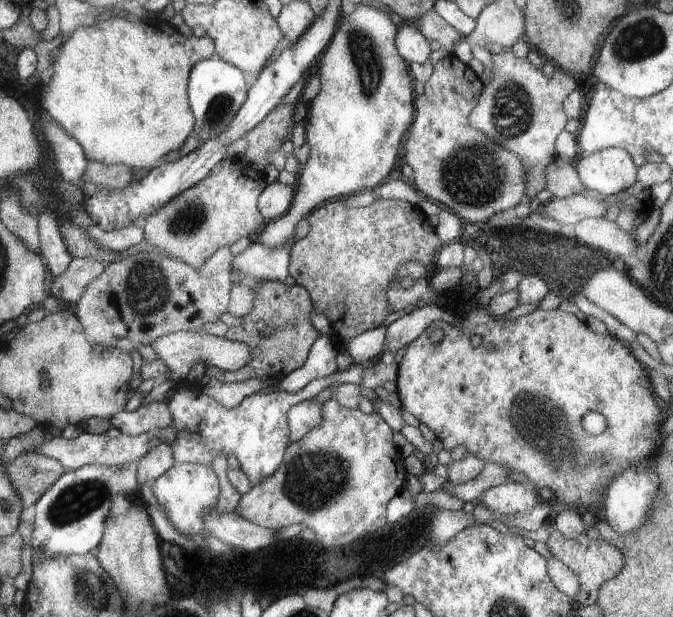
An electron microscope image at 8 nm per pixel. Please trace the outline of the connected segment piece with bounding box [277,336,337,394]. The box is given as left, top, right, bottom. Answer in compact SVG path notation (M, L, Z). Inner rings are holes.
M319 336L309 350L309 358L299 370L289 372L285 378L279 380L277 388L283 392L299 392L311 380L323 380L337 372L337 348L329 336Z

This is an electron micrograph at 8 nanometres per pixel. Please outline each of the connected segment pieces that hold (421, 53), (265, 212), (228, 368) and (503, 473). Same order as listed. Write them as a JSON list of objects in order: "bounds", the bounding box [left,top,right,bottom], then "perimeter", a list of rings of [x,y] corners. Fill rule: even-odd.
[{"bounds":[395,22,431,64],"perimeter":[[[403,22],[397,28],[399,32],[395,36],[395,46],[399,54],[409,64],[425,64],[431,54],[431,48],[429,48],[431,42],[419,32],[419,28],[413,22]]]},{"bounds":[257,182,295,222],"perimeter":[[[281,182],[267,184],[259,196],[259,202],[257,202],[263,220],[273,222],[273,220],[285,216],[285,212],[291,208],[293,196],[295,196],[293,186],[287,186]]]},{"bounds":[151,332,253,384],"perimeter":[[[173,332],[169,336],[157,338],[151,348],[157,352],[157,356],[165,362],[167,370],[169,370],[169,380],[173,384],[177,382],[187,382],[187,374],[191,370],[191,366],[195,366],[197,362],[205,364],[205,368],[219,368],[223,372],[237,372],[239,368],[245,368],[251,358],[253,358],[253,350],[243,344],[243,342],[233,342],[227,338],[217,338],[211,334],[193,334],[193,332]]]},{"bounds":[449,464,511,502],"perimeter":[[[485,464],[481,474],[477,478],[473,478],[471,482],[465,484],[451,484],[449,486],[449,496],[455,496],[459,500],[465,502],[477,502],[477,498],[495,486],[501,486],[503,482],[507,482],[507,476],[511,474],[511,470],[507,466],[497,466],[497,464]]]}]

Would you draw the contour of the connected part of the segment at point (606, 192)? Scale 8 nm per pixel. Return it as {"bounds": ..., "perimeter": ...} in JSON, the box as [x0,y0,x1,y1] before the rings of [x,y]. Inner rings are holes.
{"bounds":[575,148,637,196],"perimeter":[[[605,148],[575,160],[575,170],[585,190],[599,196],[617,196],[637,182],[637,166],[627,150]]]}

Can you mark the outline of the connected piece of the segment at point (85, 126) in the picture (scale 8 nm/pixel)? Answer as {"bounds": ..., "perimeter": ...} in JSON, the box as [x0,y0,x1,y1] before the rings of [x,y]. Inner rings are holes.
{"bounds":[37,16,215,170],"perimeter":[[[109,16],[109,18],[101,18],[97,24],[93,24],[91,28],[77,28],[69,40],[65,40],[59,48],[59,54],[53,58],[53,74],[49,84],[41,86],[41,96],[37,96],[41,108],[49,114],[49,118],[53,120],[53,124],[61,126],[71,138],[75,138],[75,142],[79,142],[79,146],[83,146],[83,152],[87,156],[89,162],[97,162],[97,164],[105,164],[105,166],[129,166],[133,170],[151,170],[155,168],[167,154],[177,152],[187,138],[193,134],[193,126],[195,126],[195,116],[189,110],[189,100],[187,100],[187,84],[189,84],[189,74],[195,68],[195,64],[199,64],[201,60],[211,60],[215,54],[215,44],[211,38],[197,38],[197,36],[189,36],[185,38],[183,34],[179,34],[175,28],[171,26],[161,26],[161,30],[157,30],[155,26],[149,26],[145,22],[127,22],[123,18],[117,16]]]}

